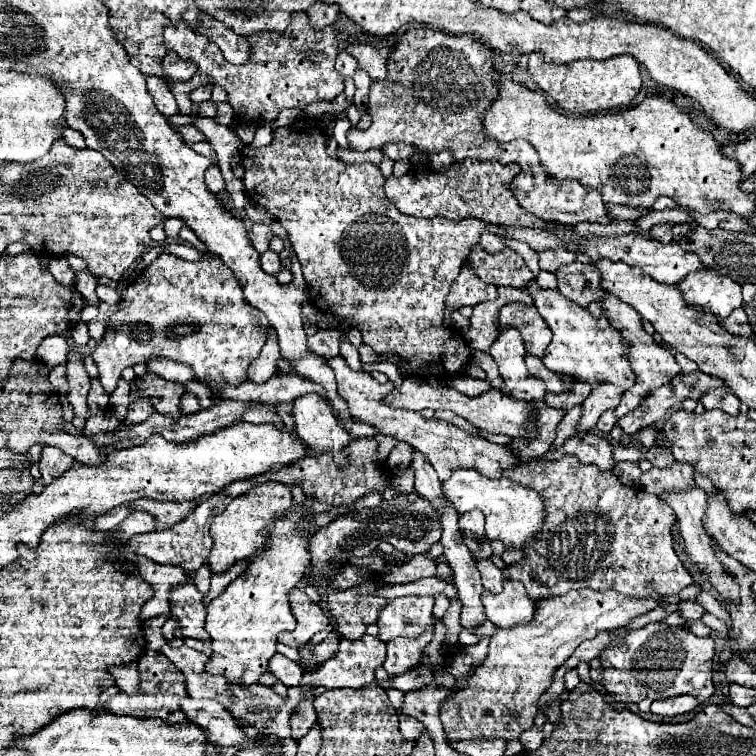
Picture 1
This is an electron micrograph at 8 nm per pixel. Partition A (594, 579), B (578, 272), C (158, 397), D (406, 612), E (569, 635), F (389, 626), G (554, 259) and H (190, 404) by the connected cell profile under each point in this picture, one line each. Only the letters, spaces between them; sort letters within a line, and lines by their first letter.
A
B
C
D F
E
G
H

